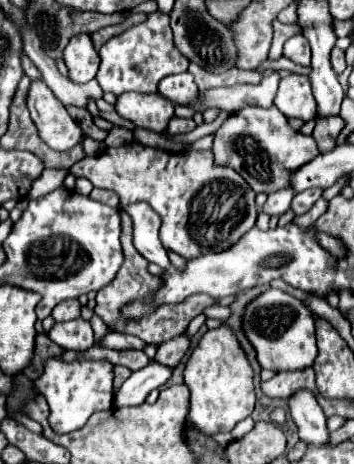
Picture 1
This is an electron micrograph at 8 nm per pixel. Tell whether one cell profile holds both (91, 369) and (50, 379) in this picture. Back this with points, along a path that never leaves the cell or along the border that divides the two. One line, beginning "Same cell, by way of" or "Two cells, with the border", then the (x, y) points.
Same cell, by way of (51, 375)

